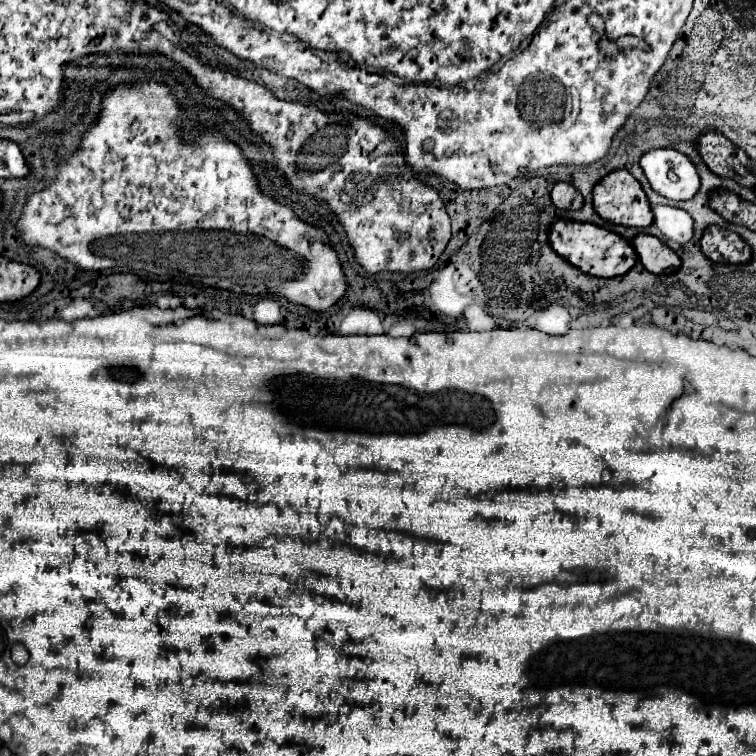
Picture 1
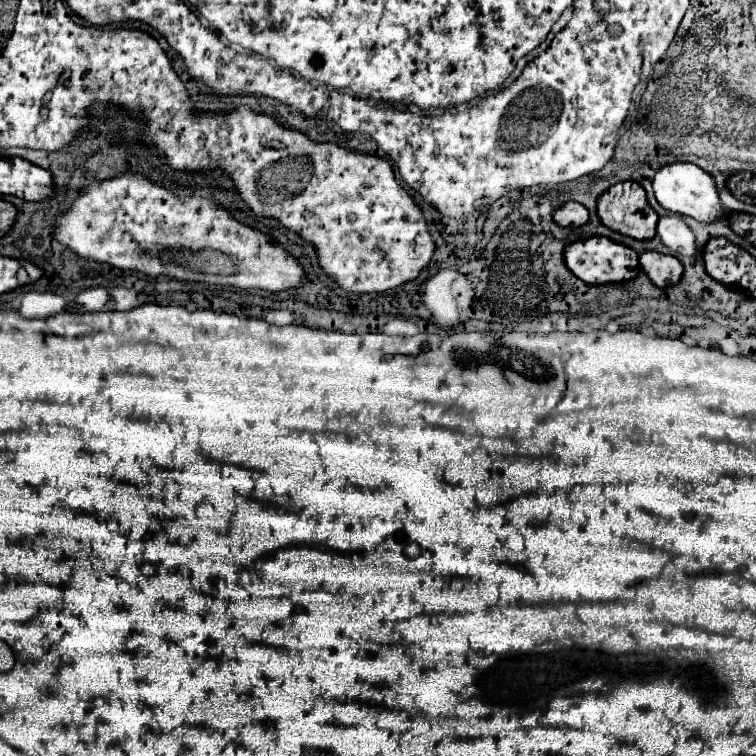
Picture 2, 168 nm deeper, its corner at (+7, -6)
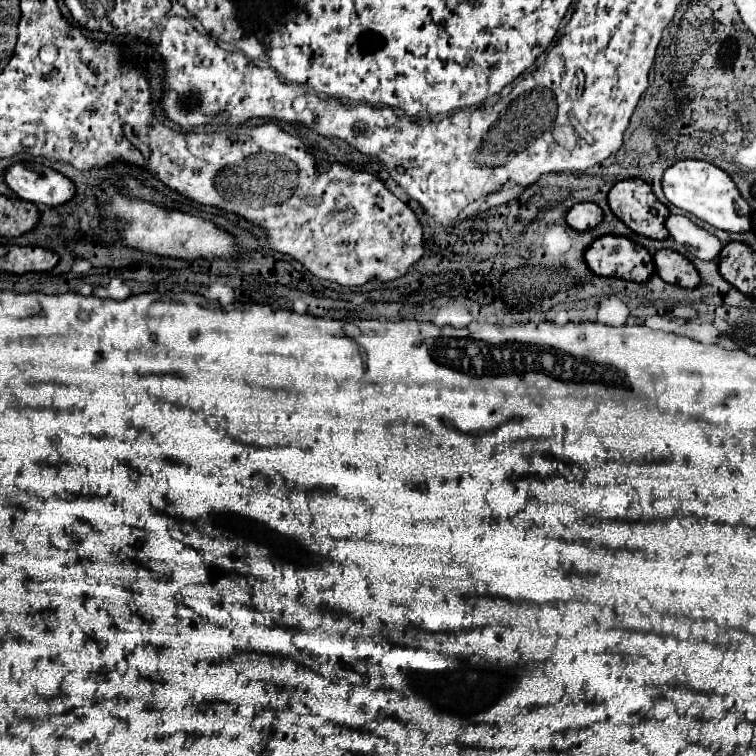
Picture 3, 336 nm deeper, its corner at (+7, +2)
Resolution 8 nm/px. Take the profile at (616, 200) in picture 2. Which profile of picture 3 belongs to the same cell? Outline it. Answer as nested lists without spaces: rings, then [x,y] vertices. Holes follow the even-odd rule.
[[[641,178],[617,182],[607,194],[607,200],[611,212],[633,232],[655,240],[667,238],[665,220],[669,210],[655,198],[651,186]]]

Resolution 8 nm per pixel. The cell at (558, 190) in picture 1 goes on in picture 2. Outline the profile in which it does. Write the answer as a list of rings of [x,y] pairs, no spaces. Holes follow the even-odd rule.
[[[567,202],[553,214],[553,218],[563,228],[579,228],[589,222],[589,210],[579,202]]]

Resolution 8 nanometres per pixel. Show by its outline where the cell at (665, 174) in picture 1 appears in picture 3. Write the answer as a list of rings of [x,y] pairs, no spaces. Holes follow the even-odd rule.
[[[679,160],[677,164],[665,170],[661,184],[667,200],[673,206],[697,216],[699,220],[705,220],[715,228],[731,232],[747,232],[751,226],[751,208],[741,198],[731,176],[705,160]]]

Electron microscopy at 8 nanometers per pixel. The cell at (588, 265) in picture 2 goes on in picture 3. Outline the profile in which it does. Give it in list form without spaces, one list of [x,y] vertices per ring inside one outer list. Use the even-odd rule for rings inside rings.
[[[601,236],[585,250],[585,264],[597,276],[615,276],[631,282],[647,282],[653,274],[651,254],[623,236]]]

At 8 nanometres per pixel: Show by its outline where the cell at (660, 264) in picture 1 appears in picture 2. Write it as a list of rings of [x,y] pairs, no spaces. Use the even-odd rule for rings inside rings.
[[[647,250],[639,256],[639,262],[649,280],[659,288],[675,286],[683,276],[683,264],[669,254]]]

